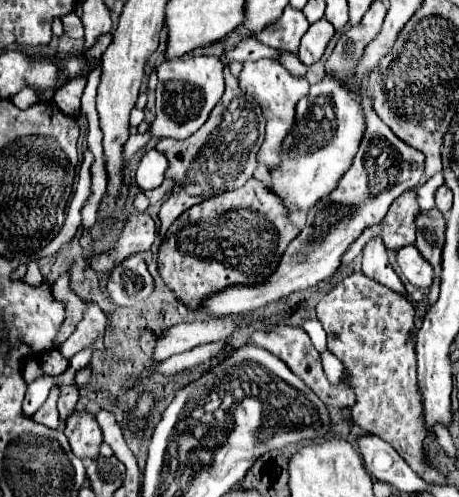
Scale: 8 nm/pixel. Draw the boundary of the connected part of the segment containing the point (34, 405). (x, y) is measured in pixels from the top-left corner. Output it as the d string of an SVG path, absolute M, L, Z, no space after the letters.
M45 376L45 378L39 378L37 382L31 382L27 396L22 403L23 412L33 416L33 412L37 412L43 406L43 402L49 396L49 390L51 390L53 384L55 384L55 380L51 376Z

